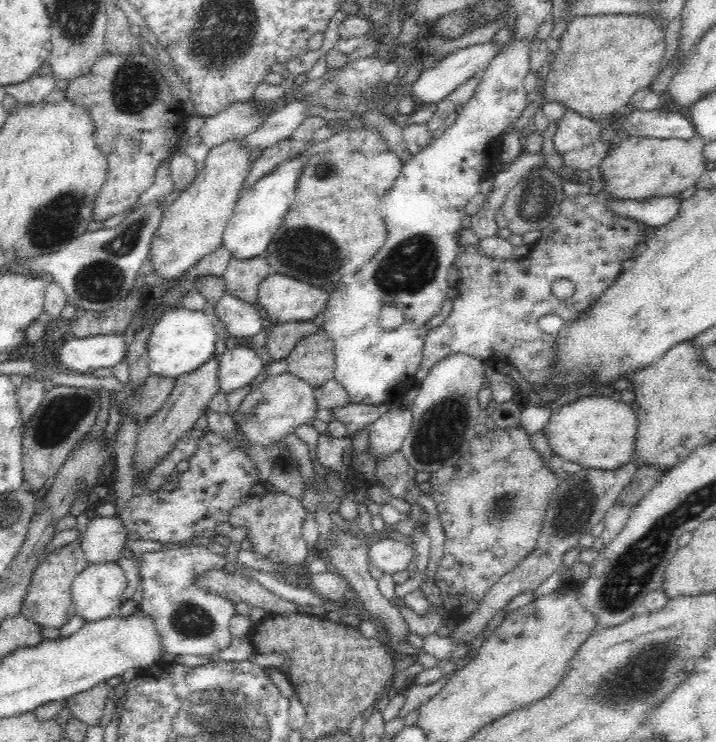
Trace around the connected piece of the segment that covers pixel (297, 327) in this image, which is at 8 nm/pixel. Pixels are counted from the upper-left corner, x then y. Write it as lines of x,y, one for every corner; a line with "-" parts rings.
313,320
291,321
280,325
271,324
266,330
268,330
268,336
265,347
270,353
271,360
275,361
287,358
300,340
320,333
322,326
316,326

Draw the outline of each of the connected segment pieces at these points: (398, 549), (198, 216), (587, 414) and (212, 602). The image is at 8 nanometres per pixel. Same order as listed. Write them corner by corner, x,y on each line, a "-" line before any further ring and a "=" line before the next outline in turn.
378,539
373,541
369,551
369,559
383,573
396,574
408,568
408,564
415,560
417,554
413,545
404,540
=
232,139
209,148
204,167
199,170
191,185
170,205
164,206
159,227
151,237
149,258
159,277
174,281
182,273
196,268
198,261
223,246
223,232
231,219
239,199
244,180
252,166
250,151
242,141
=
581,396
576,402
566,404
557,411
552,411
549,422
543,432
554,454
564,460
580,463
584,468
614,470
623,464
634,461
634,448
637,432
637,417
631,406
621,400
608,396
=
207,547
166,548
158,552
144,552
135,562
140,574
140,584
143,590
143,599
138,603
142,613
152,617
154,628
160,635
162,650
170,654
192,654
192,656
210,656
214,652
220,652
228,648
233,636
229,631
231,618
235,615
235,603
215,592
208,592
195,586
195,580
208,570
228,569
224,555
213,554

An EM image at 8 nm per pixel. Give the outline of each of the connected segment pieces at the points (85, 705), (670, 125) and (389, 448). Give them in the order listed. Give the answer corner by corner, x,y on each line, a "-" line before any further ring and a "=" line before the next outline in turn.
106,681
100,682
84,692
67,698
71,718
77,718
88,726
99,724
104,712
104,701
108,697
108,687
=
656,110
632,111
622,122
621,130
628,135
657,139
688,140
698,135
696,127
678,112
=
400,403
395,404
393,410
386,412
368,426
369,451
367,453
378,460
400,451
412,424
412,410
408,410

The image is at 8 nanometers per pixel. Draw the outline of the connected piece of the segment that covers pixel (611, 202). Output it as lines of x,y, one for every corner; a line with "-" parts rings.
679,194
654,196
644,200
607,198
607,205
618,216
627,216
650,227
659,227
672,220
680,206

